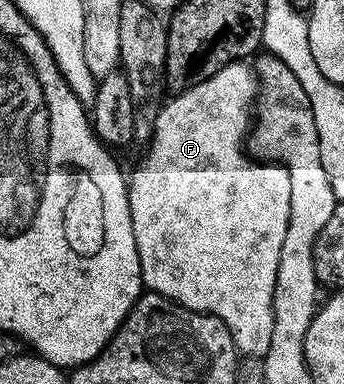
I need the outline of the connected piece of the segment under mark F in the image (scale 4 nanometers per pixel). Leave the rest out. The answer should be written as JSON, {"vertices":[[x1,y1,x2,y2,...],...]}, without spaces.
{"vertices":[[245,61,227,65,207,81,195,83,186,91,174,94,173,100,162,106,153,126,153,137,144,148,145,156,138,161,133,176,130,174,127,179,131,225,139,253,142,284,150,292,162,295,164,299,172,299,180,307,202,311,205,315,214,315,216,319,223,321,238,352,245,357,263,357,271,346,275,273,279,269,279,252,283,249,283,237,287,235,287,221,291,217,291,177,287,177,287,169,279,163,254,161,243,146,251,131,251,112,254,110,256,97,257,77,254,68]]}

